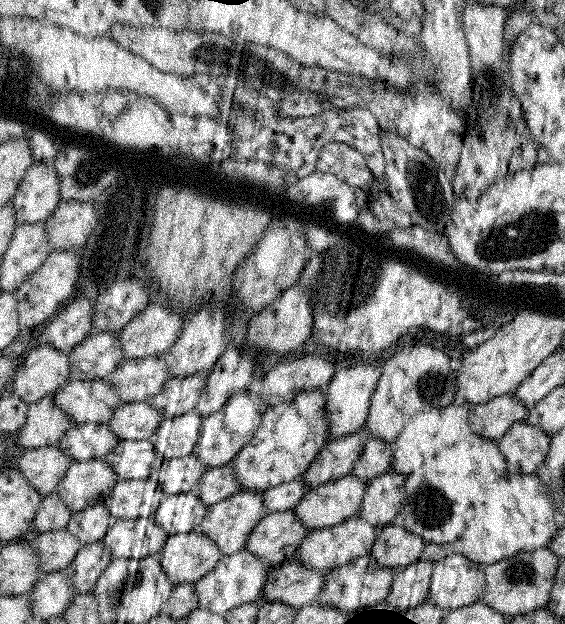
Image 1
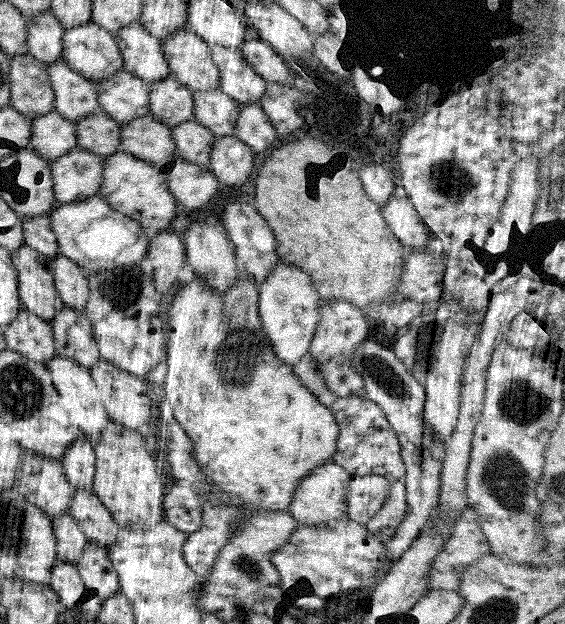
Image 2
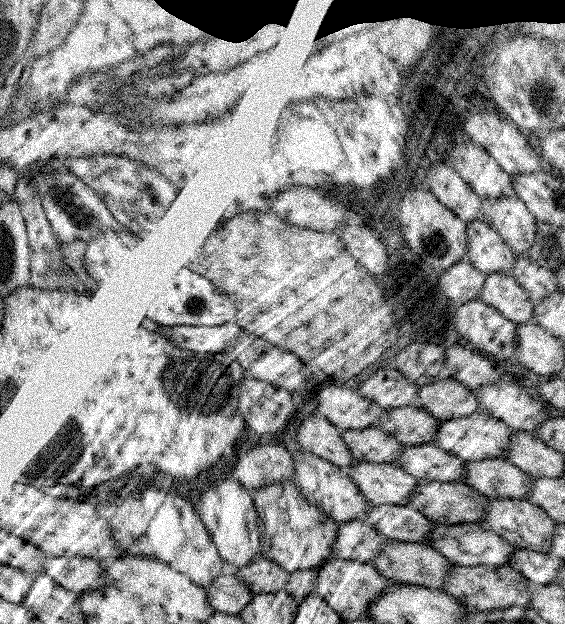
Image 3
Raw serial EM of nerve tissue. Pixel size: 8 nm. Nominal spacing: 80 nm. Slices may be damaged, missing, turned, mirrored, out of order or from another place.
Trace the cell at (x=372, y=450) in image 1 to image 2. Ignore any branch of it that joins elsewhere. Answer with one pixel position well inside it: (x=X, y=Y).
(x=73, y=337)

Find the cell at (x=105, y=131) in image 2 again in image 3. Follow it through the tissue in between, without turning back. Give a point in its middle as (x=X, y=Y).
(x=401, y=524)

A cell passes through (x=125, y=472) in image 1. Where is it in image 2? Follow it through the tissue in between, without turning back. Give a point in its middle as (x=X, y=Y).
(x=126, y=99)

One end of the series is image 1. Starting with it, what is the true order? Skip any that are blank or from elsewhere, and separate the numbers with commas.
1, 3, 2

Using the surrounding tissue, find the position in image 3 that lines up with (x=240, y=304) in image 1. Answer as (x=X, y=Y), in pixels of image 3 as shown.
(x=291, y=377)

